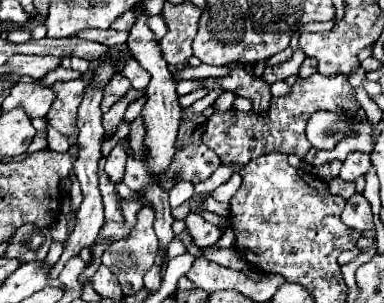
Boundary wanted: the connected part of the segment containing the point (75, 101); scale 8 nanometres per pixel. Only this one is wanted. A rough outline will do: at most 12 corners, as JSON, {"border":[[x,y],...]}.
{"border":[[82,79],[52,85],[56,103],[46,119],[70,143],[78,137],[76,111]]}

